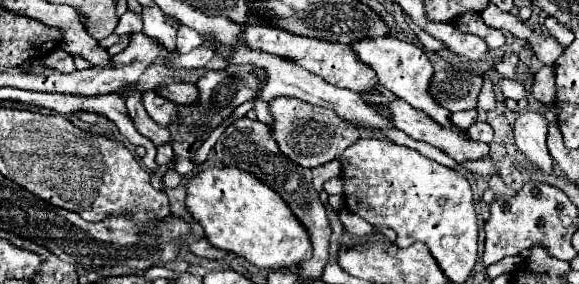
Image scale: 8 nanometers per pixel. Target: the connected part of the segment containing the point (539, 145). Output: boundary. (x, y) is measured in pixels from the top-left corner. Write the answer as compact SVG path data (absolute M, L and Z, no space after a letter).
M537 111L521 113L513 125L515 143L519 151L523 151L533 161L533 165L539 167L543 173L551 173L551 163L553 163L545 145L547 125L549 123L545 121L545 117L539 115Z

